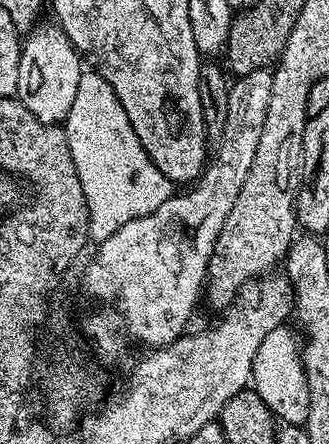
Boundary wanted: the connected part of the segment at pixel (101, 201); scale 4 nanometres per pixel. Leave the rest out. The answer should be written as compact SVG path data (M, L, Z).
M86 72L86 86L76 84L76 100L72 100L64 129L68 148L72 152L72 164L76 164L76 176L80 176L80 188L84 188L90 213L90 238L95 243L108 240L108 236L112 236L112 232L116 232L124 224L156 212L156 208L160 208L164 200L172 197L170 179L164 176L164 172L160 172L160 168L156 168L143 148L112 84L108 84L108 80L101 78L97 72Z

